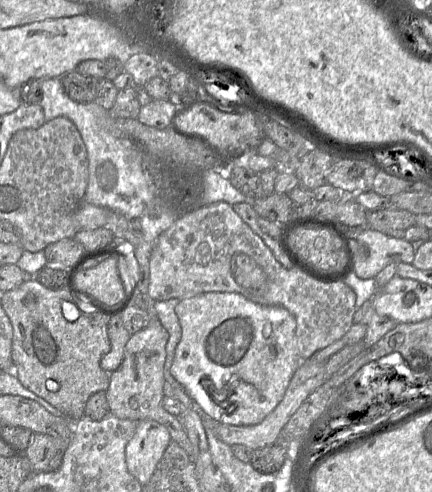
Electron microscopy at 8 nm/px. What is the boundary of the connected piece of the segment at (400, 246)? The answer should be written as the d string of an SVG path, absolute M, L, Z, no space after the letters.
M365 227L355 239L350 239L350 246L354 253L354 273L360 279L375 278L375 276L390 263L412 264L415 256L412 243L403 238L396 238L384 234L371 227Z

